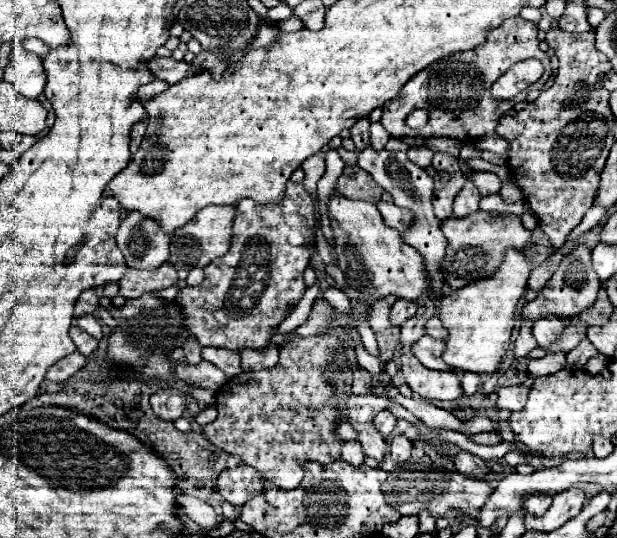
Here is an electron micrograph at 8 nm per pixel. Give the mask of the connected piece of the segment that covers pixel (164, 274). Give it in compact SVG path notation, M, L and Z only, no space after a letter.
M164 262L160 268L154 268L154 270L130 268L118 284L120 284L120 296L138 298L144 292L164 290L178 284L178 274L176 274L176 266L172 266L170 262Z

